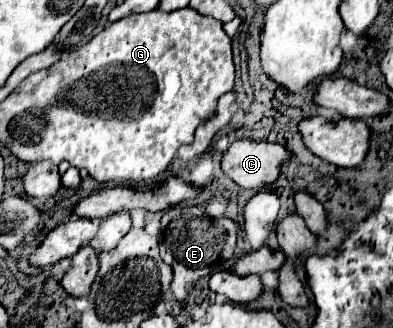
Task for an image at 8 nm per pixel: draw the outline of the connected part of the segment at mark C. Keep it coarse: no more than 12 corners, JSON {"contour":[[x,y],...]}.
{"contour":[[243,139],[223,155],[227,177],[247,189],[277,183],[293,153]]}

